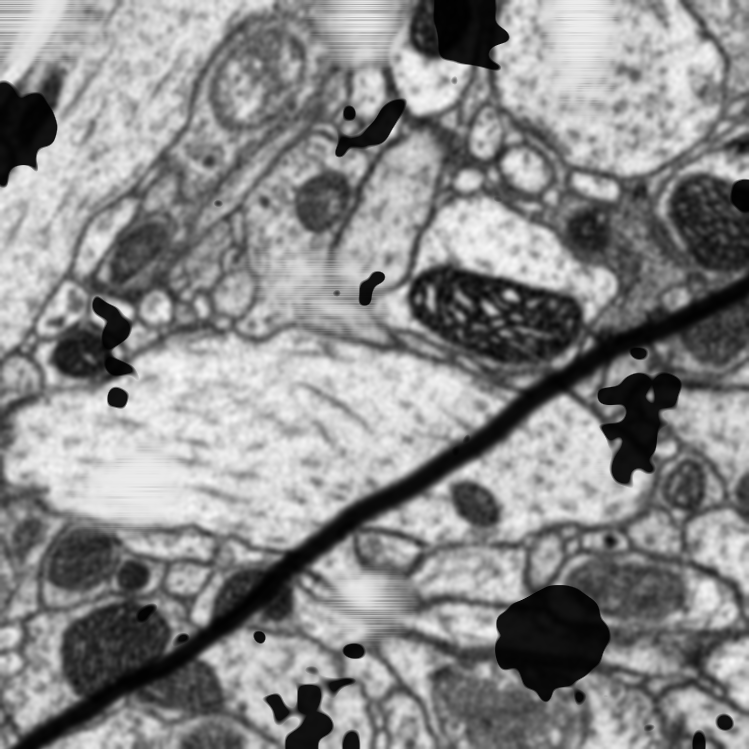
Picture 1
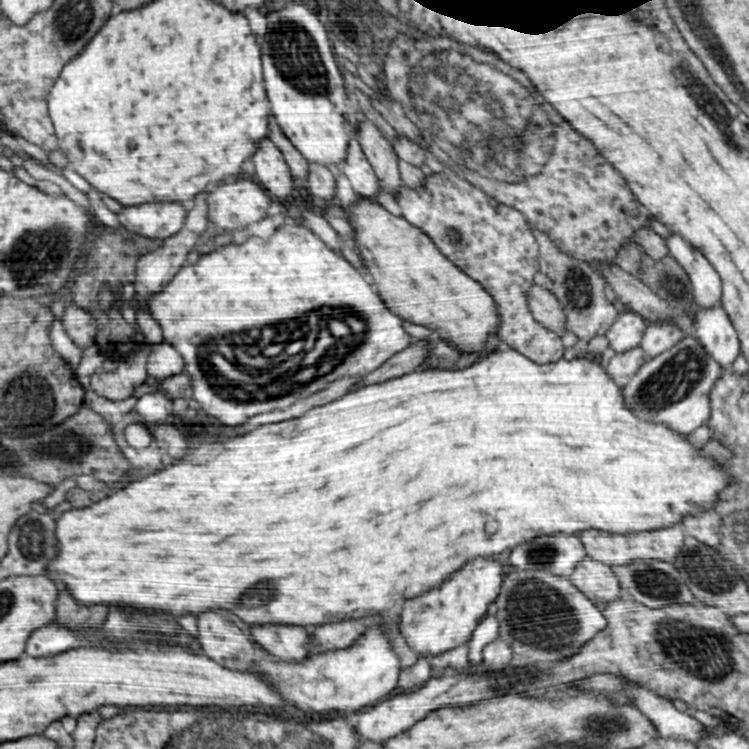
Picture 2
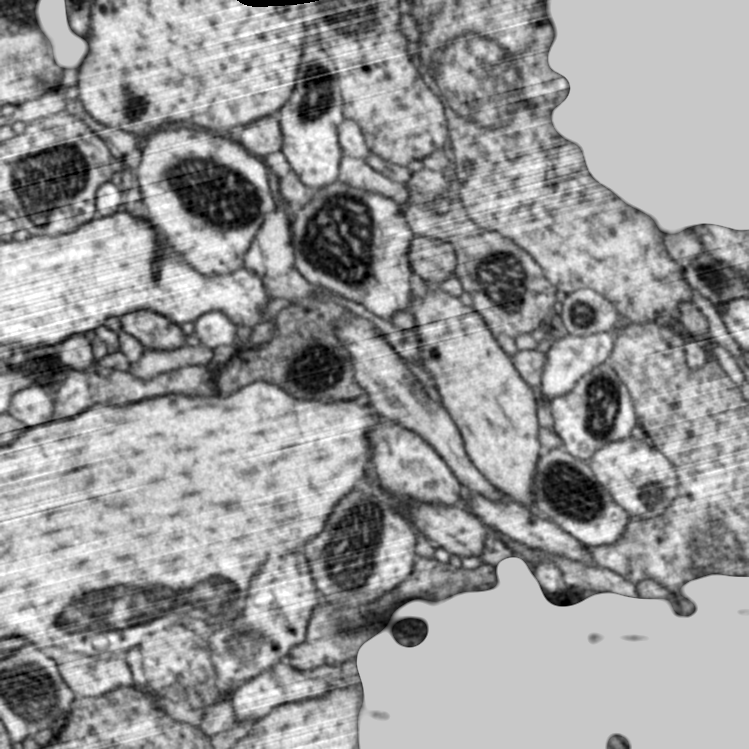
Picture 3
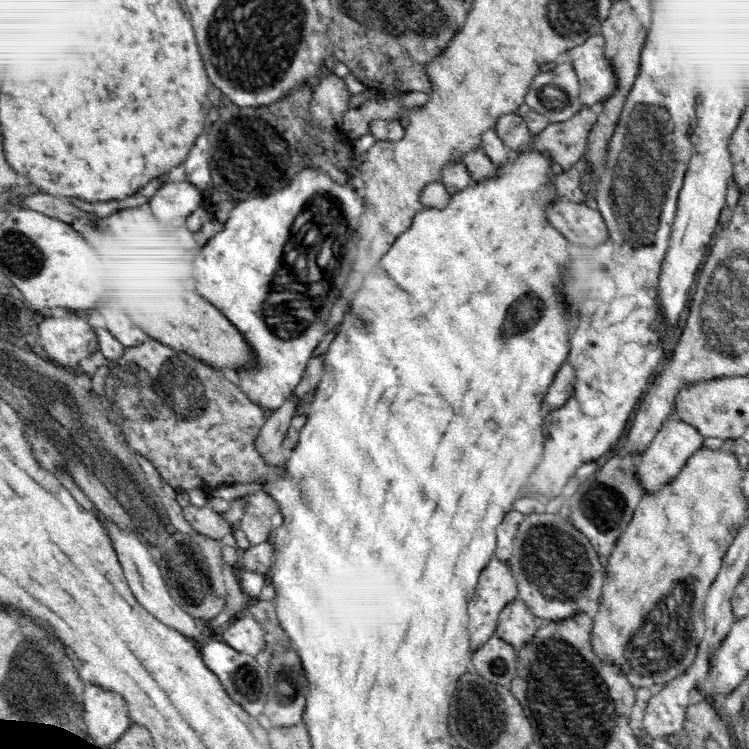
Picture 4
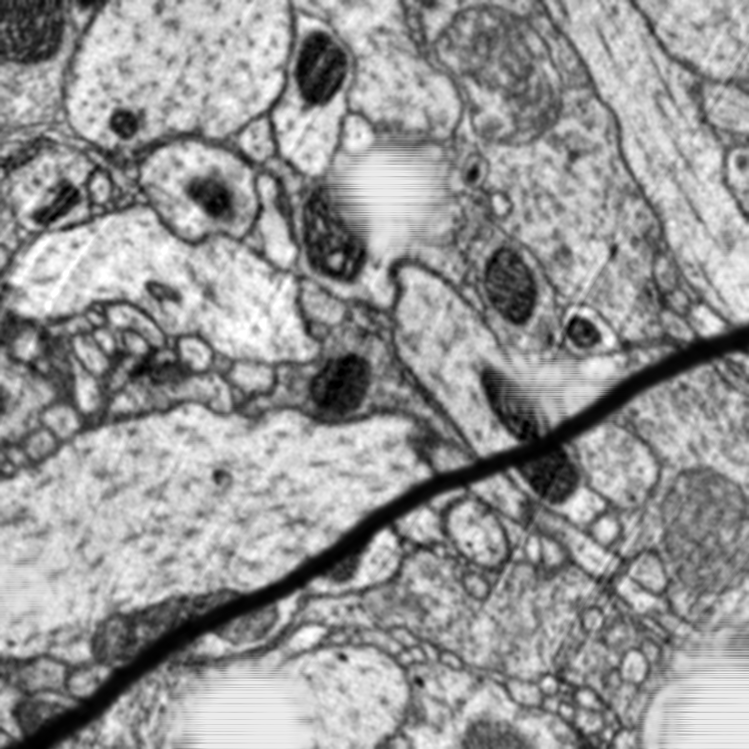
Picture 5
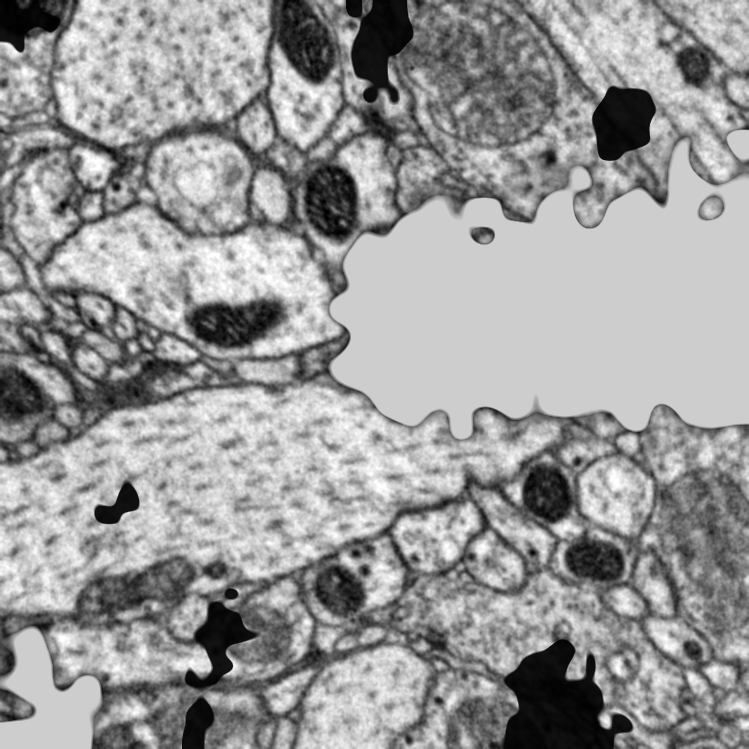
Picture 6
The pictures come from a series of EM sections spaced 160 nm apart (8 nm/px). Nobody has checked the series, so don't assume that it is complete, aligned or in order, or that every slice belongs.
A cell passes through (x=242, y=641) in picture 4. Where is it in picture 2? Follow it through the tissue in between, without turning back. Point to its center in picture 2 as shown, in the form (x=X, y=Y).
(x=658, y=338)

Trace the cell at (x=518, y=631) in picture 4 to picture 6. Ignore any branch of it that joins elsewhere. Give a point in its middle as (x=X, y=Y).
(x=535, y=544)

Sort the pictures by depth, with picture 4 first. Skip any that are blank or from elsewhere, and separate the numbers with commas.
4, 1, 2, 6, 5, 3

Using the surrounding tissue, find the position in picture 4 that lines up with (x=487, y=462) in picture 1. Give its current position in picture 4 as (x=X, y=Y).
(x=507, y=267)

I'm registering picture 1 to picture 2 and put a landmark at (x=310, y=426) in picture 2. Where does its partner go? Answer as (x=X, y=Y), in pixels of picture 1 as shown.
(x=484, y=395)

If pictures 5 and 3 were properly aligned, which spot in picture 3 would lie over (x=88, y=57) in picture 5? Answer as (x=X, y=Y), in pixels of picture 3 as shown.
(x=88, y=32)

